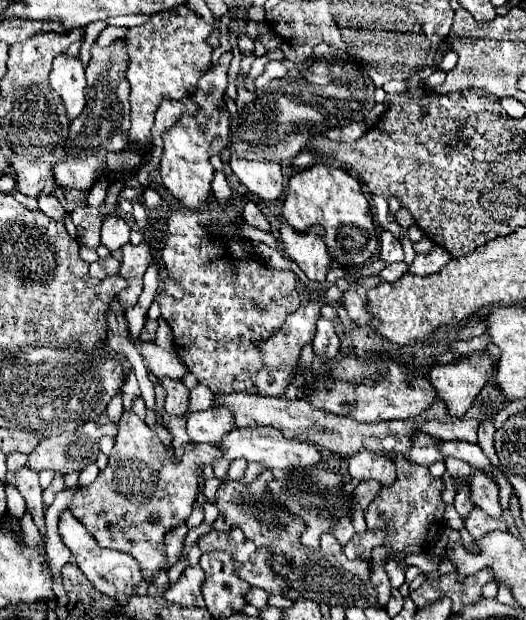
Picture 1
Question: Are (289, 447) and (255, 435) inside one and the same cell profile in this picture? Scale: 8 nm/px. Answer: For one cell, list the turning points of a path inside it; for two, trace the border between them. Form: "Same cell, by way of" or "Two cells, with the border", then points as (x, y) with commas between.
Same cell, by way of (263, 443)

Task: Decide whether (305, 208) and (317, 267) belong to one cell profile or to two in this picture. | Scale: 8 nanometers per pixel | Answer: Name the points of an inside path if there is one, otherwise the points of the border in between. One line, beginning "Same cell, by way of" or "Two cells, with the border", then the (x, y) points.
Two cells, with the border (285, 223), (292, 226), (294, 230), (299, 231), (309, 230), (315, 225), (325, 228), (325, 243), (333, 259)

